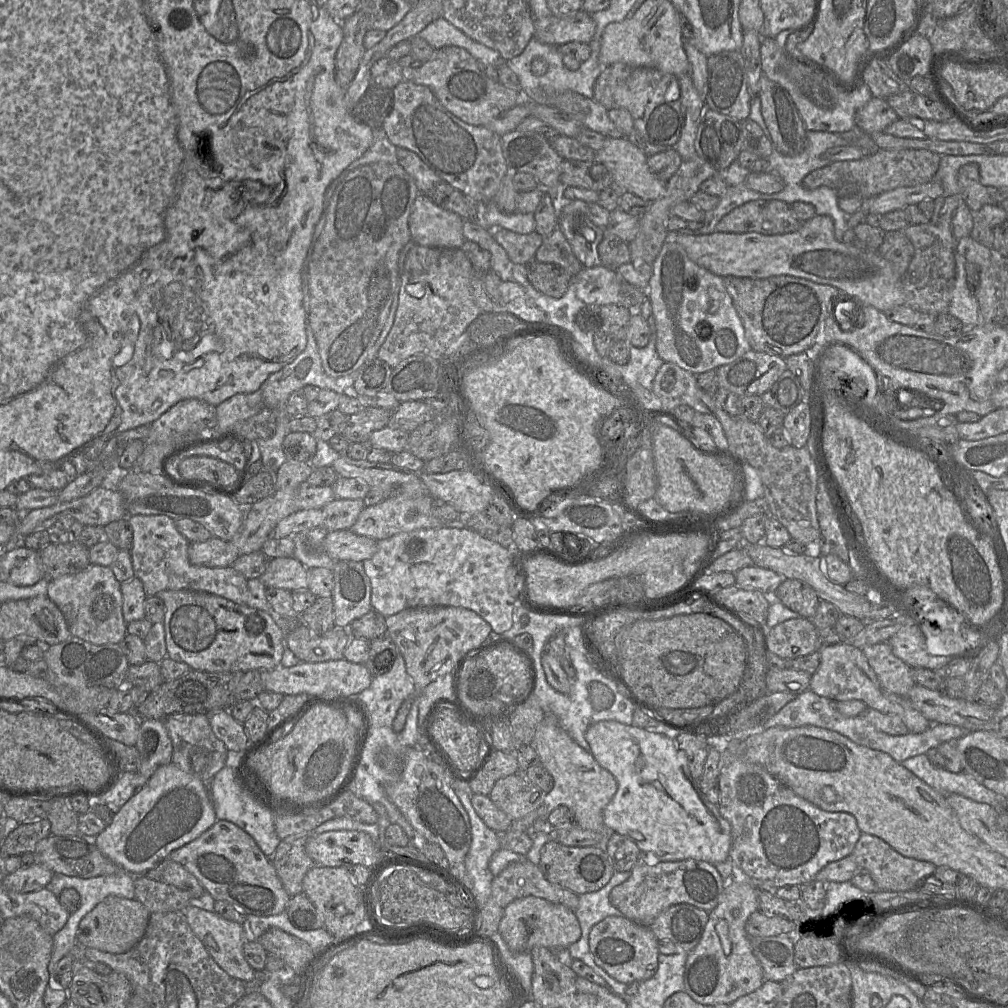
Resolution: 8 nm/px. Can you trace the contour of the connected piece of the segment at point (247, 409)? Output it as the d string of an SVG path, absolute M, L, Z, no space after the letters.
M260 389L252 393L235 394L215 407L216 426L214 426L214 434L233 430L234 425L254 416L263 407Z

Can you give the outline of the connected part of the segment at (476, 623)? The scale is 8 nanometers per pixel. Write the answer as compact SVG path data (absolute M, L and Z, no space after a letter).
M453 606L408 608L385 617L386 633L405 660L406 671L418 690L451 673L456 662L486 643L491 626L474 611Z

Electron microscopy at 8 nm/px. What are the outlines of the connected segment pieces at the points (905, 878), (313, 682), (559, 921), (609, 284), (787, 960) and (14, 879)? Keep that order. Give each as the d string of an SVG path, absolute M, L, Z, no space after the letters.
M865 833L861 834L852 856L859 867L868 870L879 891L907 891L913 889L918 880L933 875L936 869L933 863L905 857L881 838Z
M346 659L325 662L299 662L295 666L277 666L272 670L261 670L265 691L282 695L316 694L325 698L356 696L367 689L372 675L365 664L356 664Z
M535 896L519 898L508 904L498 932L514 953L530 952L534 947L567 949L581 937L580 924L572 909Z
M603 264L583 267L573 278L576 295L586 305L622 304L622 278Z
M787 934L769 937L751 937L752 950L763 970L765 980L781 982L798 968L794 962L794 939Z
M33 864L28 868L20 868L7 874L1 884L8 890L26 893L45 888L54 873L41 864Z

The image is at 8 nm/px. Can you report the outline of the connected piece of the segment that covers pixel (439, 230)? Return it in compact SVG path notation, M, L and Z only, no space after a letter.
M418 194L409 216L411 240L415 244L436 248L460 248L466 238L463 235L464 219L458 214L436 205L427 194Z

